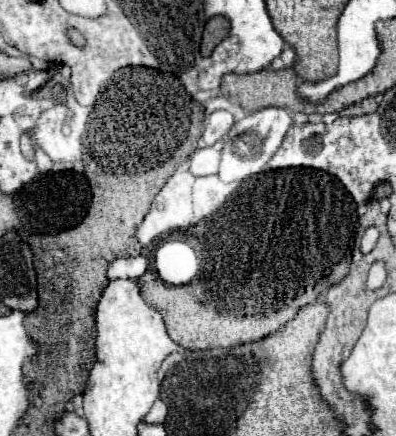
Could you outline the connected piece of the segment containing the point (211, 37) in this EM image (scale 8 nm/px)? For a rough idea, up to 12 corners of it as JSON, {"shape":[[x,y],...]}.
{"shape":[[222,16],[208,20],[202,34],[202,54],[230,34],[230,22]]}

